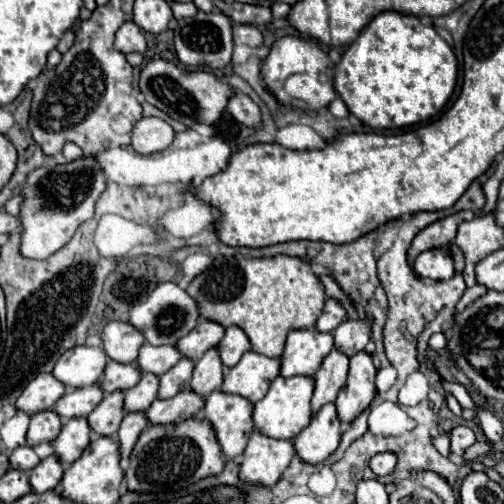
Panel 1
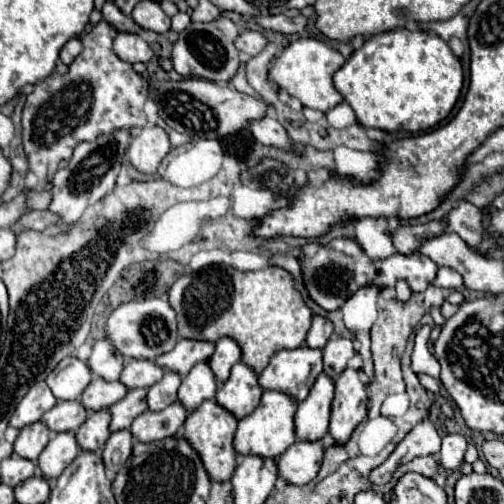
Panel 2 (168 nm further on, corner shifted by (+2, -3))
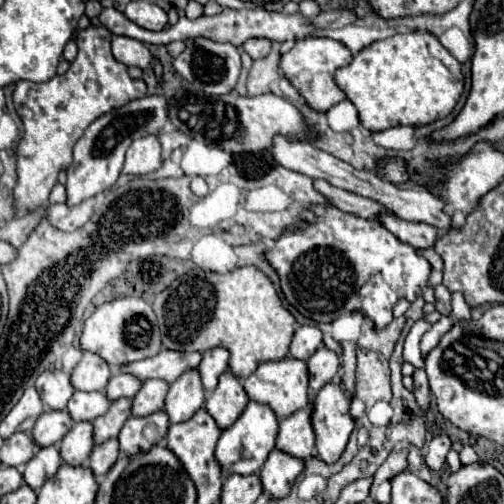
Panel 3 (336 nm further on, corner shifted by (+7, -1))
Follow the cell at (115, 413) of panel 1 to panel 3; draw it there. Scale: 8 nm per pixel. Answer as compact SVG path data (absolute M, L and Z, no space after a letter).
M75 423L73 429L61 439L59 453L63 463L77 467L87 465L93 449L93 425L91 423Z

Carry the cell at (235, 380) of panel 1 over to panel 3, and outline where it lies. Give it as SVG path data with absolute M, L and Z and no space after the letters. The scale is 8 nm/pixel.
M225 371L219 377L217 389L211 395L207 395L205 411L215 419L217 427L223 431L237 421L247 401L249 399L245 395L245 389L241 387L241 381L233 373Z

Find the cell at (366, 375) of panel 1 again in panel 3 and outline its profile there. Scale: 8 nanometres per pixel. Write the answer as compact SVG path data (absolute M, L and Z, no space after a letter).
M329 383L315 395L311 425L315 431L317 457L327 465L335 463L355 427L349 415L349 399L341 385Z

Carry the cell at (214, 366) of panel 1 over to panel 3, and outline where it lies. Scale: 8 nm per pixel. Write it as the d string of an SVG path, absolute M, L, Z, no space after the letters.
M187 371L181 375L165 397L165 413L171 423L181 423L193 417L205 403L205 391L201 387L201 377L197 371Z

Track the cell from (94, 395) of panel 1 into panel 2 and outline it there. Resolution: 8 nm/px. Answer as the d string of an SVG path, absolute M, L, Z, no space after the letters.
M58 401L54 409L46 411L42 421L56 433L62 431L78 431L80 425L86 421L88 411L80 401Z

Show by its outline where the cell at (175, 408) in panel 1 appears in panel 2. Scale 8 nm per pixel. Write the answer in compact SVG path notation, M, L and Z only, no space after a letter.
M180 401L168 405L162 411L144 411L142 415L138 415L132 425L130 431L138 441L150 443L150 441L160 441L164 437L176 435L178 429L184 425L186 421L186 409Z

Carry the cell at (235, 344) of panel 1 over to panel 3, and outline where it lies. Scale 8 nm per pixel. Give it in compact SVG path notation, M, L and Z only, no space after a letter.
M215 347L215 349L209 349L209 351L203 353L203 359L201 359L197 371L201 375L201 383L203 383L203 389L207 393L211 393L217 387L219 375L223 371L227 371L227 361L229 361L229 351L227 349Z

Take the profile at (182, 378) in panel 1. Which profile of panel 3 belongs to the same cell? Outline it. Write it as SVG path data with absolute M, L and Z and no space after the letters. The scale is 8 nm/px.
M147 379L141 385L139 393L133 397L131 415L133 417L145 417L145 415L151 415L155 411L161 411L167 389L169 389L169 385L161 379Z

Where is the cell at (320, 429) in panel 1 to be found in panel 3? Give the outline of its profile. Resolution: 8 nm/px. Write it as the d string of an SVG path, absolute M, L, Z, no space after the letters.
M273 449L269 453L265 465L259 471L263 491L269 493L273 499L287 497L295 479L301 475L301 471L303 471L301 459Z

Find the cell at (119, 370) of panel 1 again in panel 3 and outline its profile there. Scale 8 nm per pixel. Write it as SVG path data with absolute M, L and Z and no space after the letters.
M75 391L73 397L67 403L67 411L75 423L79 421L93 421L99 415L105 415L109 409L109 399L105 399L103 391L93 391L93 393L83 393Z

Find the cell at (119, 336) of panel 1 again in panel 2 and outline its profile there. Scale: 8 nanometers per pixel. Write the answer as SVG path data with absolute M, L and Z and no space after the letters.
M98 339L94 351L88 359L88 365L94 375L104 377L106 381L116 381L124 369L124 357L114 349L110 339Z

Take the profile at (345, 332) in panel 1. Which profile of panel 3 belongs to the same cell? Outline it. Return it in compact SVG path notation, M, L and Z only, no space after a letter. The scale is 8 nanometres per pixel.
M321 347L307 359L307 369L309 369L309 389L317 393L337 375L339 357L327 347Z

